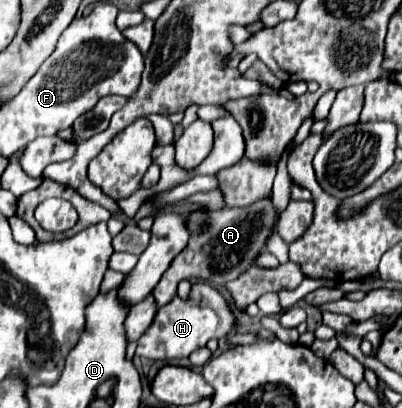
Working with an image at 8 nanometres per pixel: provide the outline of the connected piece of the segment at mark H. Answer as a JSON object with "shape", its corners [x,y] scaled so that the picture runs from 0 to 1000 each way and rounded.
{"shape":[[[493,694],[478,703],[468,738],[433,728],[433,738],[393,757],[383,792],[343,831],[338,870],[378,885],[453,880],[453,875],[468,875],[478,860],[507,850],[517,831],[557,831],[577,801],[582,801],[582,772],[567,757],[557,728],[522,699]]]}

